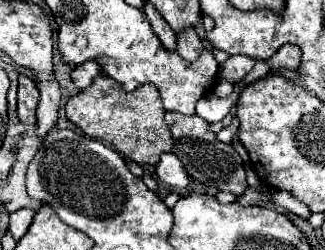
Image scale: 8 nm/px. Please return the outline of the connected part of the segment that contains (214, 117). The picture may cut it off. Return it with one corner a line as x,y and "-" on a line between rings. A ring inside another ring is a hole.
233,93
227,99
219,99
217,95
205,95
197,101
197,115
201,115
207,123
217,123
229,113
235,101
237,101
237,93

